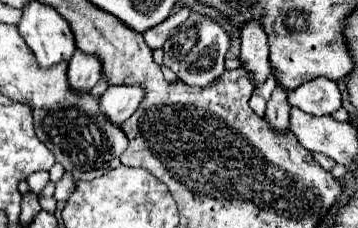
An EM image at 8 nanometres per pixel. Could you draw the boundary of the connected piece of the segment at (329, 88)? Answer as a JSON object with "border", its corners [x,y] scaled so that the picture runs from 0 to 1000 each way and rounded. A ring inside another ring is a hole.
{"border":[[[874,342],[807,404],[807,456],[874,509],[919,509],[953,474],[953,404],[919,342]]]}

